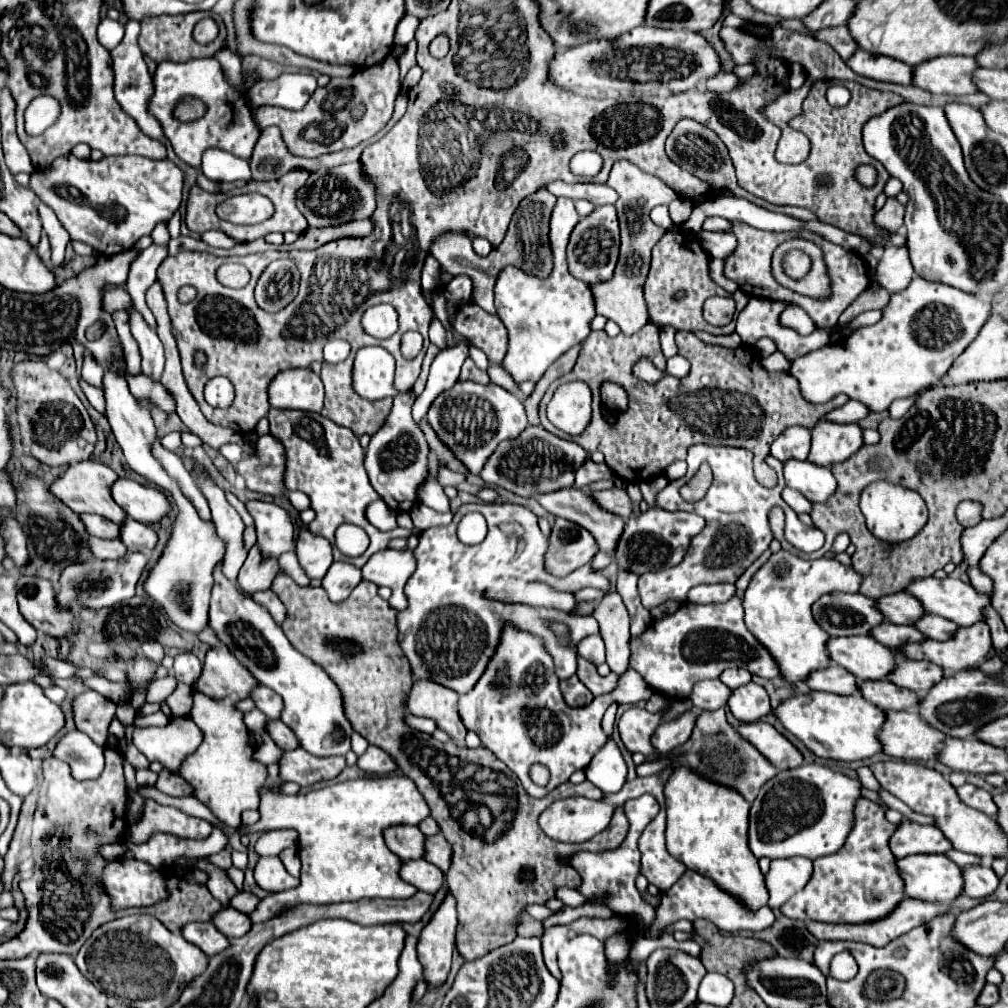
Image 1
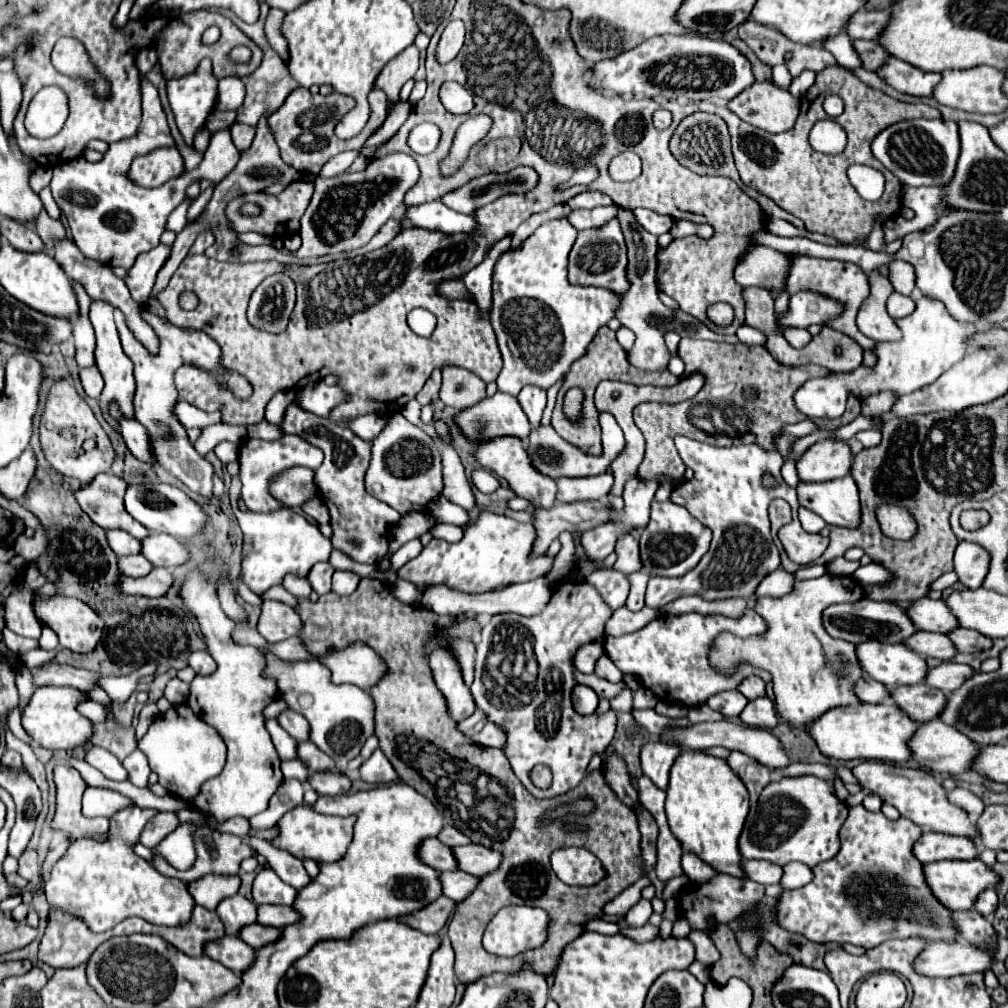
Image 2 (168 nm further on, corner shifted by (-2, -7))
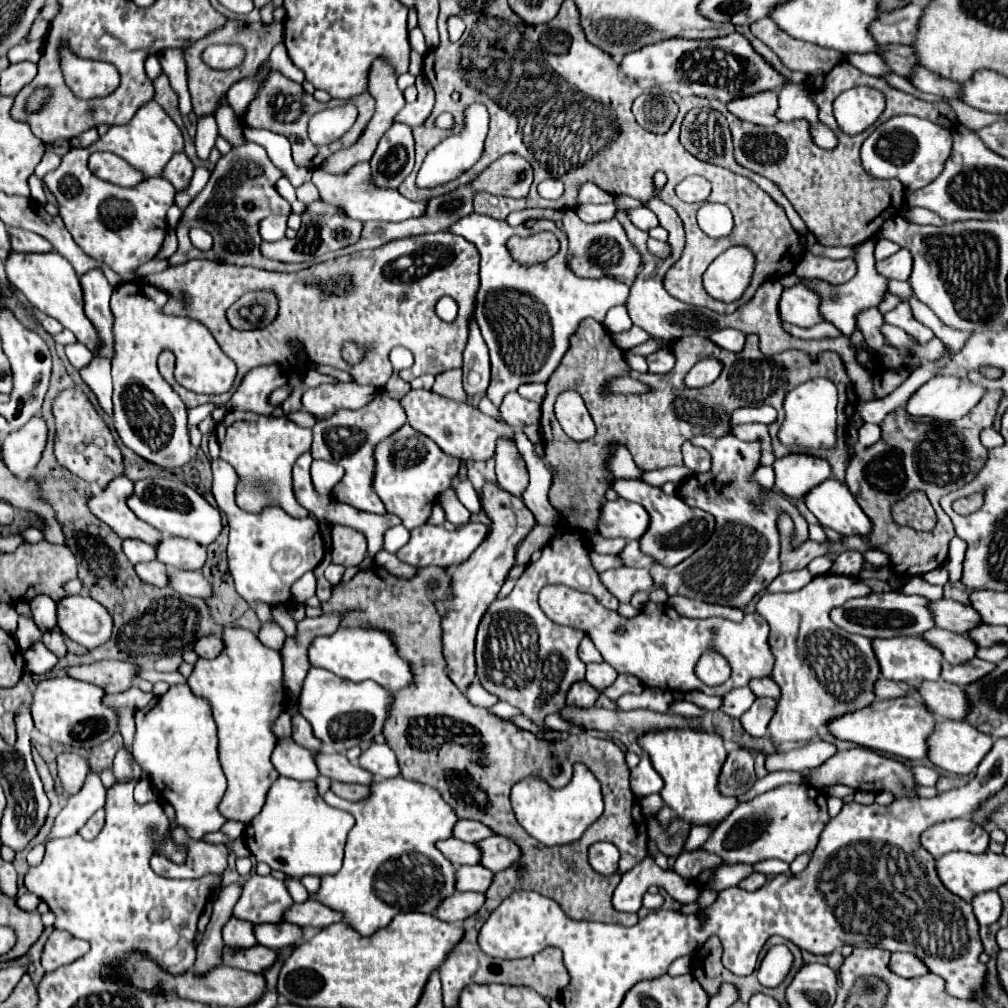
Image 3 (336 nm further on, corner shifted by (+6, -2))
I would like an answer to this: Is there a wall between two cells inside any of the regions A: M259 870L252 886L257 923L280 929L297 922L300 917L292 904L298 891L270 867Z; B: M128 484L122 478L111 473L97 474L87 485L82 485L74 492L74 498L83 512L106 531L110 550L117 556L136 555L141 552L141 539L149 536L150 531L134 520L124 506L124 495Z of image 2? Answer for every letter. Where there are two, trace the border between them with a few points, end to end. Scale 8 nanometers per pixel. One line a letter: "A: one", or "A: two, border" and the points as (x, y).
A: two, border (256, 905), (260, 903), (291, 905)
B: two, border (105, 530), (112, 528), (122, 529), (140, 541)

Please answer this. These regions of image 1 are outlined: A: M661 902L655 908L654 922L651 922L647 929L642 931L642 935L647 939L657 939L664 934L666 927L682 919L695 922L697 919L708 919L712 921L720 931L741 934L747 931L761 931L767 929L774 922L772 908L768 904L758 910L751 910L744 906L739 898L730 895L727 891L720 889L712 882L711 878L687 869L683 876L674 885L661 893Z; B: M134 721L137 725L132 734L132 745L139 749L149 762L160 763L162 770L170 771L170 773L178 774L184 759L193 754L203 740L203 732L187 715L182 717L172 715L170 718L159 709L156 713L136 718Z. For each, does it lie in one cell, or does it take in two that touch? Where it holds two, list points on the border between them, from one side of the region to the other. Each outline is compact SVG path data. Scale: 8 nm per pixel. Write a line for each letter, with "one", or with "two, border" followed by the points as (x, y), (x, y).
A: one
B: two, border (169, 717), (164, 725), (137, 725)

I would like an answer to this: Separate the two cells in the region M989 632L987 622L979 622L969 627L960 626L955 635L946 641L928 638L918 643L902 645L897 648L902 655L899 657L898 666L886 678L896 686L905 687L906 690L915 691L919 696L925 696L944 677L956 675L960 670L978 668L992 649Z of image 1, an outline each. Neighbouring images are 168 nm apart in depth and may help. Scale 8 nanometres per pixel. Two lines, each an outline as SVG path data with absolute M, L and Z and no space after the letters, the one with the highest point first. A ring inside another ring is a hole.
M979 622L962 627L955 635L946 641L937 641L931 638L918 643L908 643L897 648L902 657L911 660L925 660L939 665L944 669L944 677L958 674L960 670L978 668L978 665L986 660L987 653L992 649L990 629L987 622Z
M899 657L898 666L886 677L896 686L913 690L919 696L925 696L934 685L944 678L944 669L925 660L911 660Z

